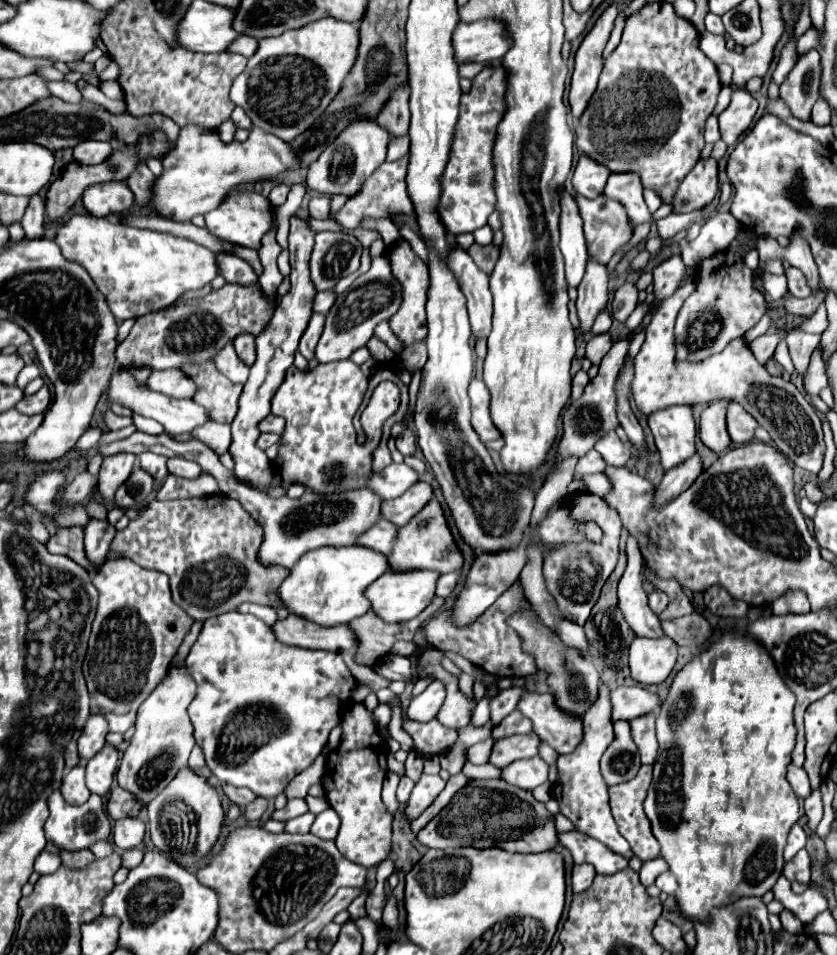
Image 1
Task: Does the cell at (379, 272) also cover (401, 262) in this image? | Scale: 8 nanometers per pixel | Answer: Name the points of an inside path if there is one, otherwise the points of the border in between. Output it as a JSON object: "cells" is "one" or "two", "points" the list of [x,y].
{"cells":"two","points":[[386,255],[389,259],[393,278],[400,283],[402,290],[400,308],[396,311],[395,315],[390,317],[388,322]]}

